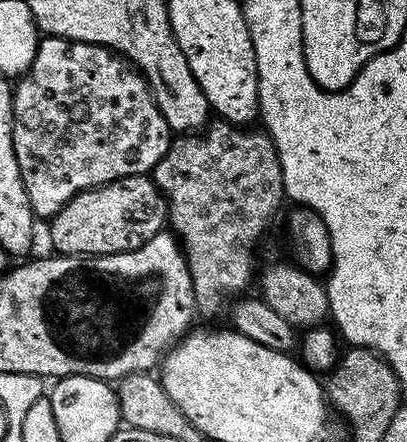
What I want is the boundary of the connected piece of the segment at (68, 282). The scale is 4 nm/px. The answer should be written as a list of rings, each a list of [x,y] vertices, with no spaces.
[[[169,231],[158,232],[144,246],[131,252],[117,252],[107,256],[64,256],[62,255],[62,276],[54,276],[50,284],[48,297],[48,319],[50,322],[50,344],[62,352],[62,360],[78,360],[78,368],[74,368],[74,376],[91,376],[97,380],[117,382],[133,372],[149,373],[159,367],[160,361],[168,349],[191,327],[190,319],[196,316],[194,303],[194,278],[190,274],[190,266],[186,263],[186,253],[182,251],[181,243]]]

